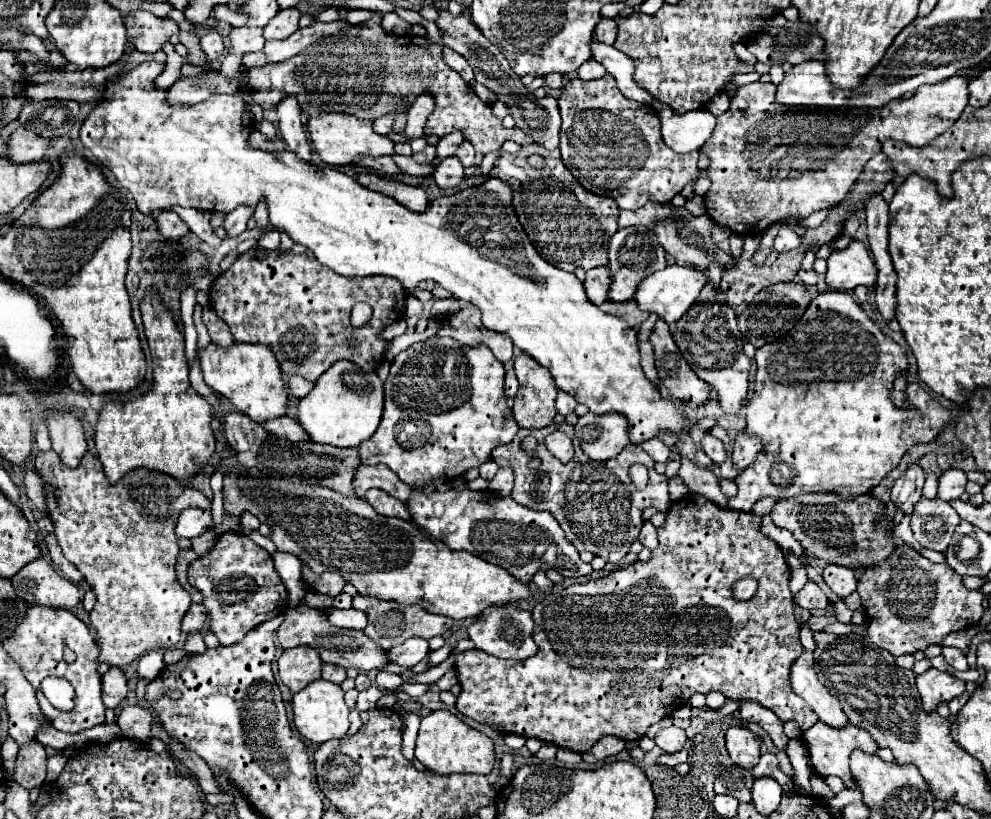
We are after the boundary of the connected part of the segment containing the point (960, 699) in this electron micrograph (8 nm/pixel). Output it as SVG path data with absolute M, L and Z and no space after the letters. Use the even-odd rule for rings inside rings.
M965 691L964 693L962 693L962 695L958 696L958 697L954 698L952 701L950 701L949 709L951 711L951 714L948 717L948 720L951 723L955 722L958 711L964 706L964 704L966 703L966 701L968 701L970 696L971 695L967 691Z

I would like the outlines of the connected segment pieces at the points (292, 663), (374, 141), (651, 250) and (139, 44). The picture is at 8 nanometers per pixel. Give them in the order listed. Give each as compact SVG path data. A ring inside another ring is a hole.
M292 647L284 649L282 657L278 659L278 673L282 683L292 691L298 693L308 683L320 679L322 671L322 659L318 657L318 651L312 647Z
M320 113L308 121L308 133L320 159L328 165L352 165L358 155L392 155L394 143L388 135L372 129L372 121L348 113Z
M624 227L618 229L614 233L614 237L610 239L610 271L614 277L614 283L610 287L608 299L610 301L630 301L638 289L638 283L646 277L656 273L658 269L664 269L668 265L666 261L666 253L662 251L662 245L658 243L656 235L648 229L636 229L636 227Z
M134 11L132 15L126 17L126 27L128 27L128 37L134 39L134 45L142 53L156 53L162 49L162 45L178 33L172 19L168 17L156 17L148 11Z

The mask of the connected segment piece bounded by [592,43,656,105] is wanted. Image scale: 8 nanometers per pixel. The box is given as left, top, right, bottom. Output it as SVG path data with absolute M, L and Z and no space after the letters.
M592 43L592 57L606 67L606 71L616 79L618 89L626 97L630 97L630 99L634 99L638 103L644 103L644 105L652 105L656 101L650 91L642 89L634 81L634 69L636 67L634 67L634 61L626 53L618 51L616 47L610 47L610 45Z

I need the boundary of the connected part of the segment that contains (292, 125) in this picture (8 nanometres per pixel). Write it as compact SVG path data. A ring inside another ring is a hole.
M294 95L284 97L276 105L276 113L278 113L278 119L280 119L278 129L280 129L280 135L282 135L282 141L292 151L296 151L296 155L302 161L310 161L312 153L310 153L310 145L308 145L308 139L306 139L306 131L304 131L304 125L302 125L302 119L300 119L302 111L300 111L298 99Z

